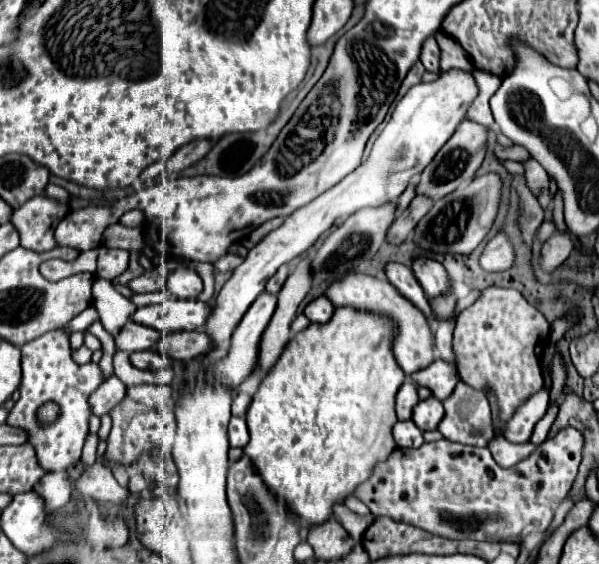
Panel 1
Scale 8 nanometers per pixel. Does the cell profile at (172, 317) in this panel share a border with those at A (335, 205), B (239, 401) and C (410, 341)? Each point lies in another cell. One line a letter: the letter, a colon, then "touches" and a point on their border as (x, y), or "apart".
A: touches (209, 316)
B: apart
C: apart

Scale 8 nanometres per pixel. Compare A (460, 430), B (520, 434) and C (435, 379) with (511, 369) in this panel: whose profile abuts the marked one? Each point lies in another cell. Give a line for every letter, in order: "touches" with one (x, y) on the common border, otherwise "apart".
A: touches (473, 388)
B: touches (518, 408)
C: touches (457, 372)

